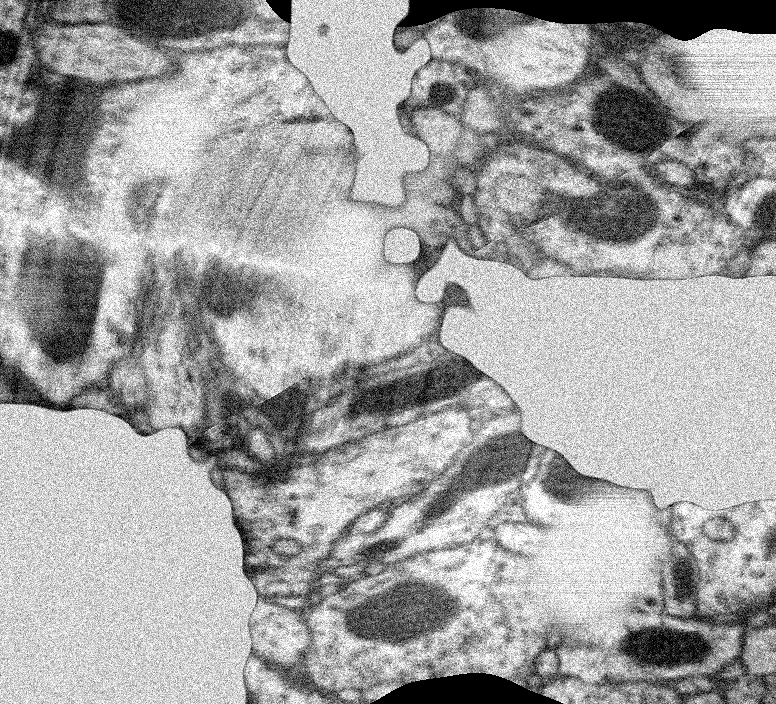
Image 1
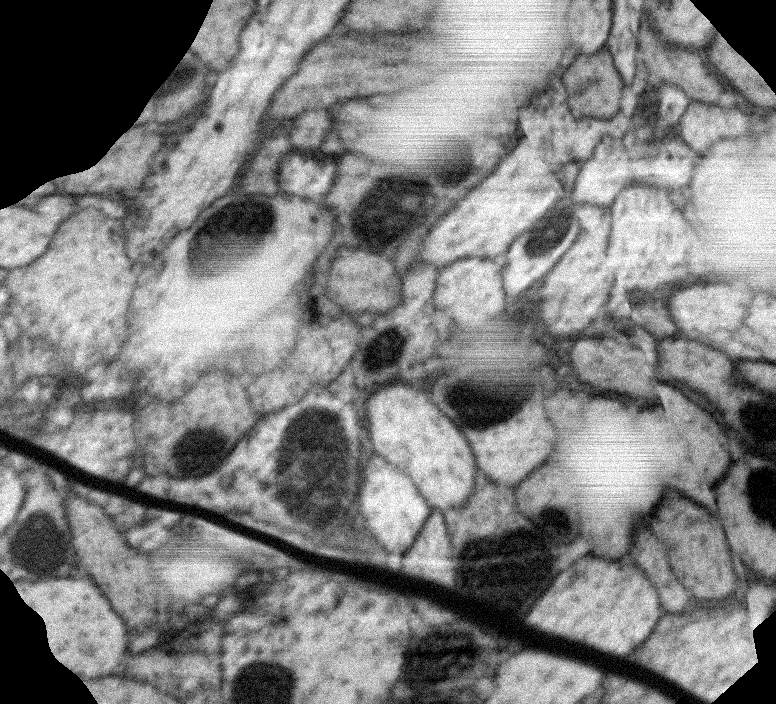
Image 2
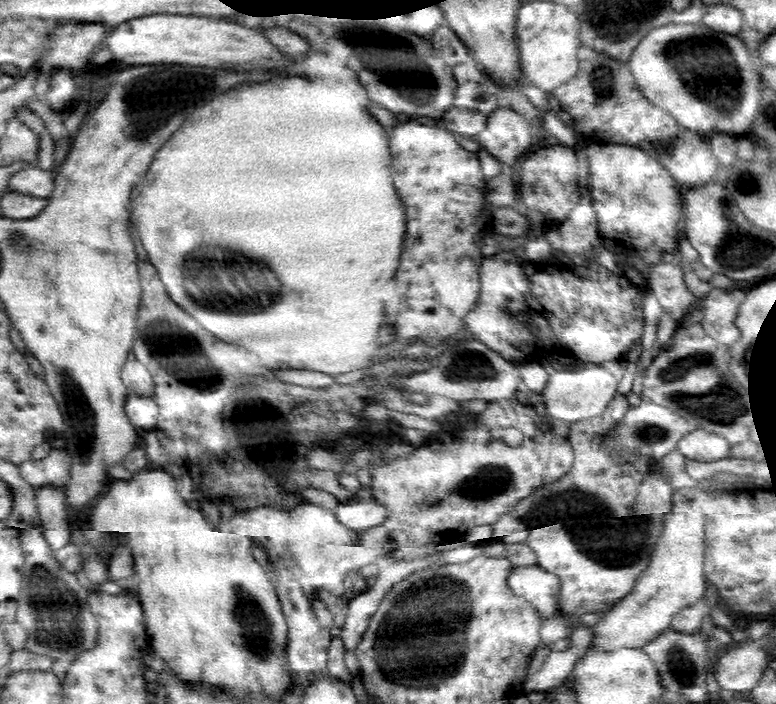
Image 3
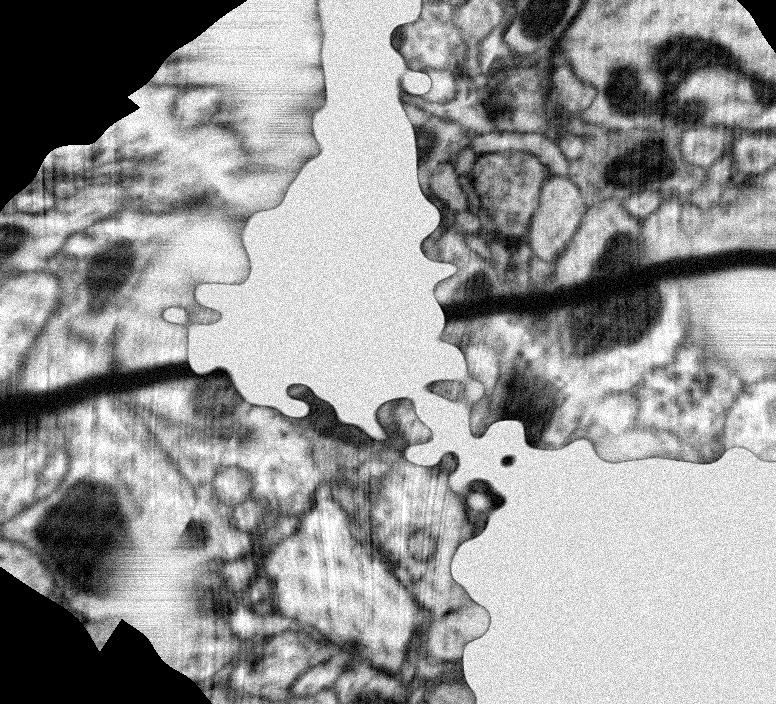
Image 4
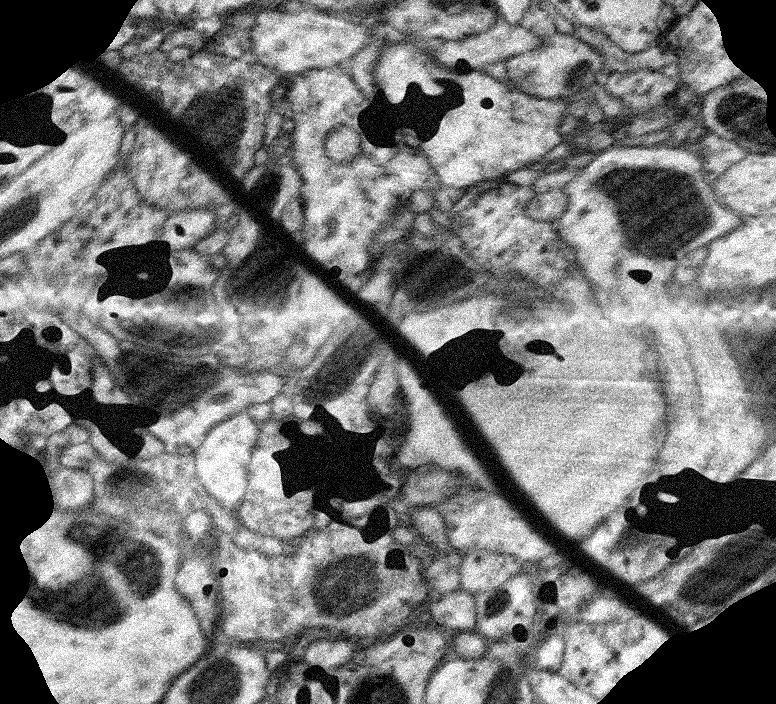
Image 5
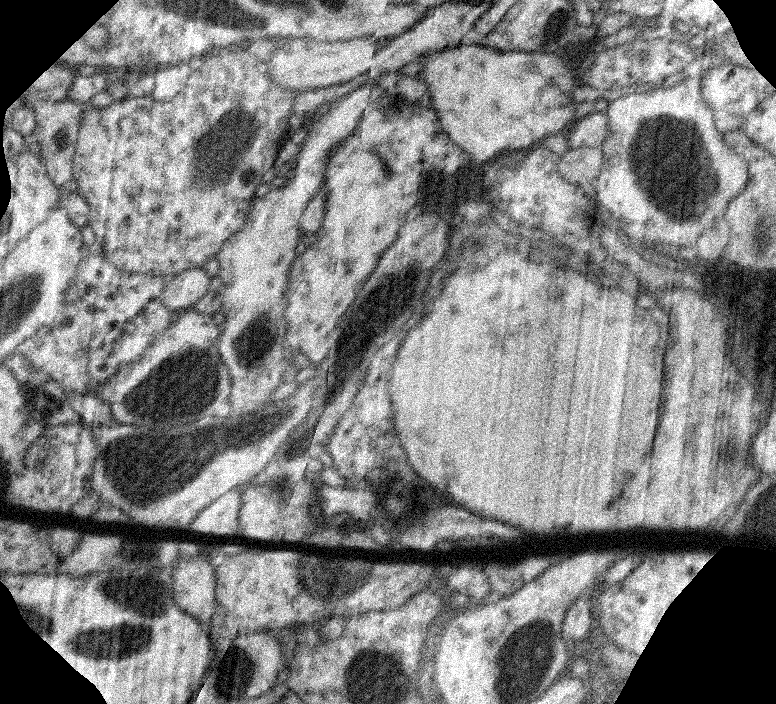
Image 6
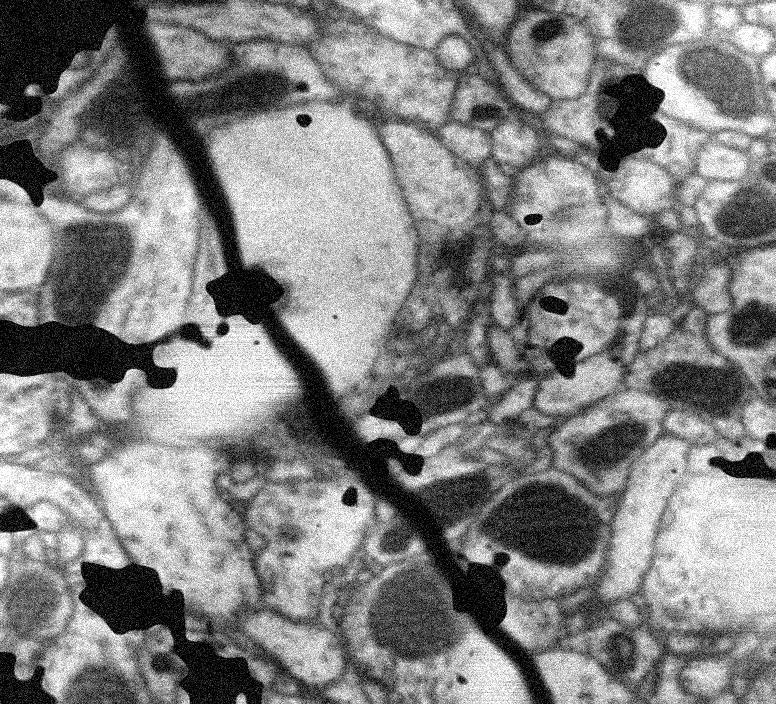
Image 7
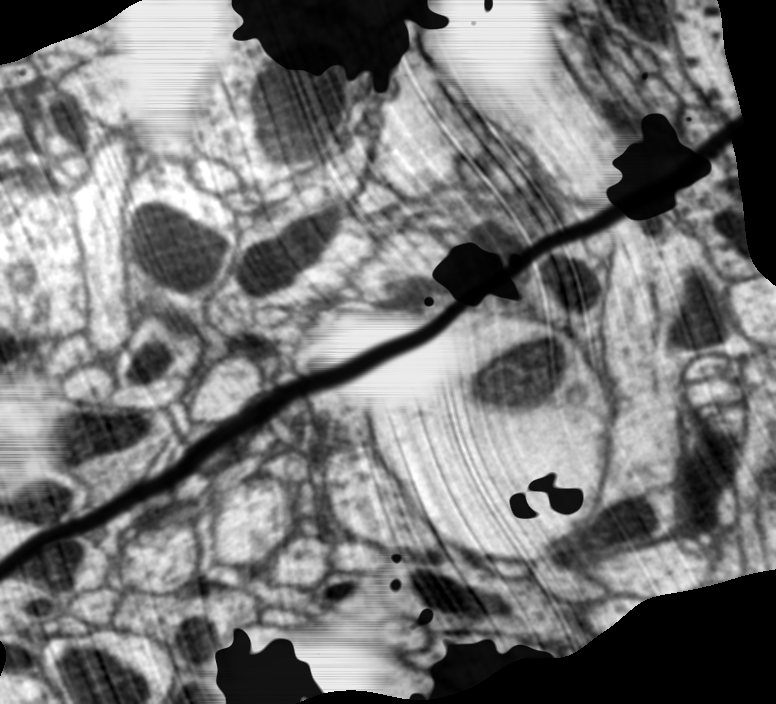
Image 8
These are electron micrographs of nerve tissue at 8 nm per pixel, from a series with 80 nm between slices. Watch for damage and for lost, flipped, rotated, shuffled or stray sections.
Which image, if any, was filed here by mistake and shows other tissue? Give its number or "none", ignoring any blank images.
2

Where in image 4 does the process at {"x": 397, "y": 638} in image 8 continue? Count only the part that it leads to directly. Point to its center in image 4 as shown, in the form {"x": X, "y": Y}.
{"x": 201, "y": 102}

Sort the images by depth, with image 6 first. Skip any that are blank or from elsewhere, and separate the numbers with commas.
6, 1, 5, 4, 7, 8, 3

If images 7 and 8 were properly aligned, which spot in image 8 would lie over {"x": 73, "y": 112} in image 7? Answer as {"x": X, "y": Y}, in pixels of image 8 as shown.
{"x": 757, "y": 436}

